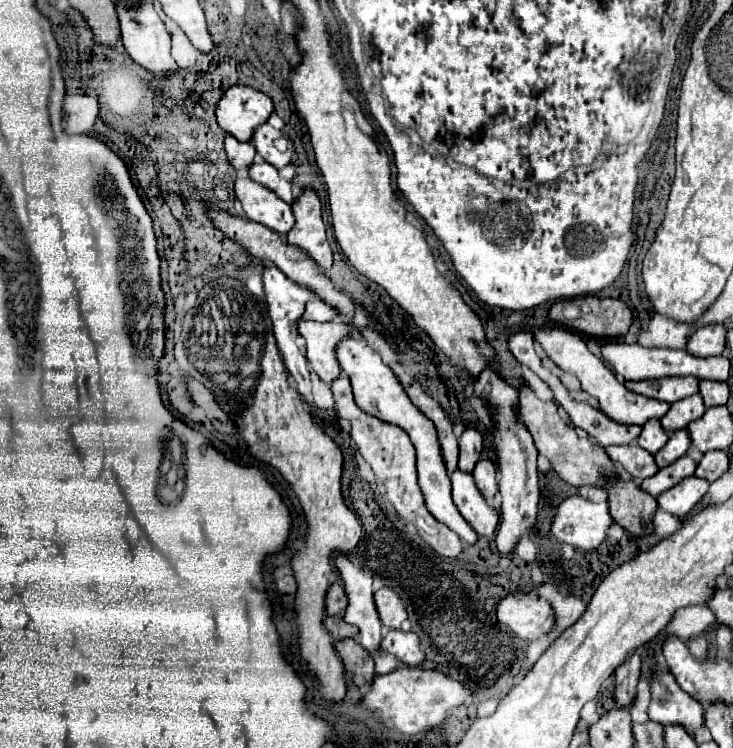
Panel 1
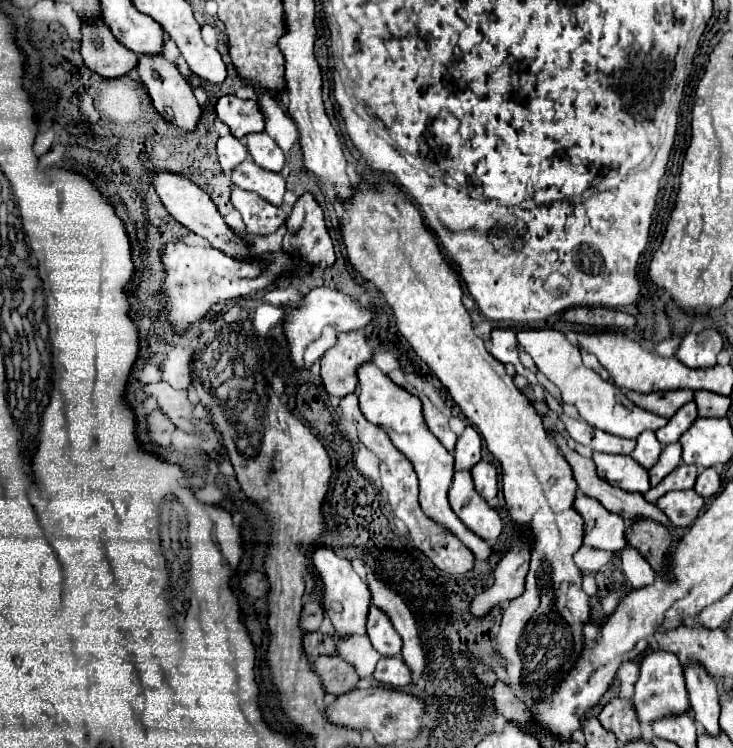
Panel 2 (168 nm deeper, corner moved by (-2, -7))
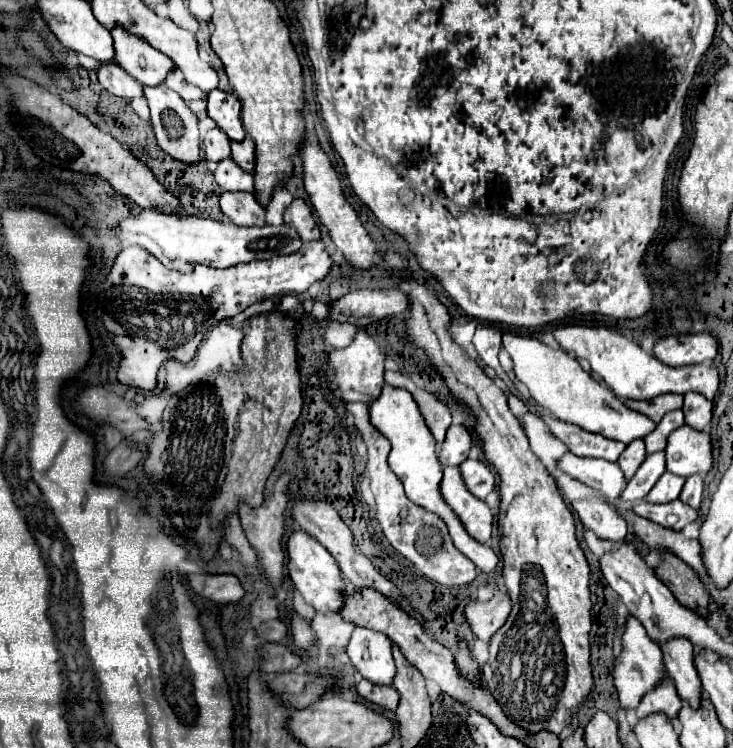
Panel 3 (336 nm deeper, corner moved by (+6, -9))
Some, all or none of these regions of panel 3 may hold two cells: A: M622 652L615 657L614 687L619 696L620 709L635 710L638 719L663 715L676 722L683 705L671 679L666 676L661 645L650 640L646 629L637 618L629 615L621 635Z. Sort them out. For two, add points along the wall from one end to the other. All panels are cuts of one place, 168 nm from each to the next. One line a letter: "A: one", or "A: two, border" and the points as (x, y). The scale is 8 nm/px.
A: two, border (666, 676), (656, 687), (648, 691), (641, 698), (635, 710)

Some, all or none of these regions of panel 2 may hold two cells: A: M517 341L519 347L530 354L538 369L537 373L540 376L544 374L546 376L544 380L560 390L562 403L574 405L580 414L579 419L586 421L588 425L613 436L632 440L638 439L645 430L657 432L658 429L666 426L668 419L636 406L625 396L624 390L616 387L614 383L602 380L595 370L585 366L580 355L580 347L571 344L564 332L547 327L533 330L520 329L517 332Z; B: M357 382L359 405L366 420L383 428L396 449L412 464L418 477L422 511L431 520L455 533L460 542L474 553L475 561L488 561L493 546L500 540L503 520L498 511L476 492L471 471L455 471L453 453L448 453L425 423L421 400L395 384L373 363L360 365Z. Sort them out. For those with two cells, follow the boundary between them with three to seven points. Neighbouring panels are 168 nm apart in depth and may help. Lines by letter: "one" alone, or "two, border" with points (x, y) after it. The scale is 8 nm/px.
A: one
B: two, border (455, 471), (452, 474), (447, 490), (448, 505), (453, 513), (471, 531), (492, 546)

